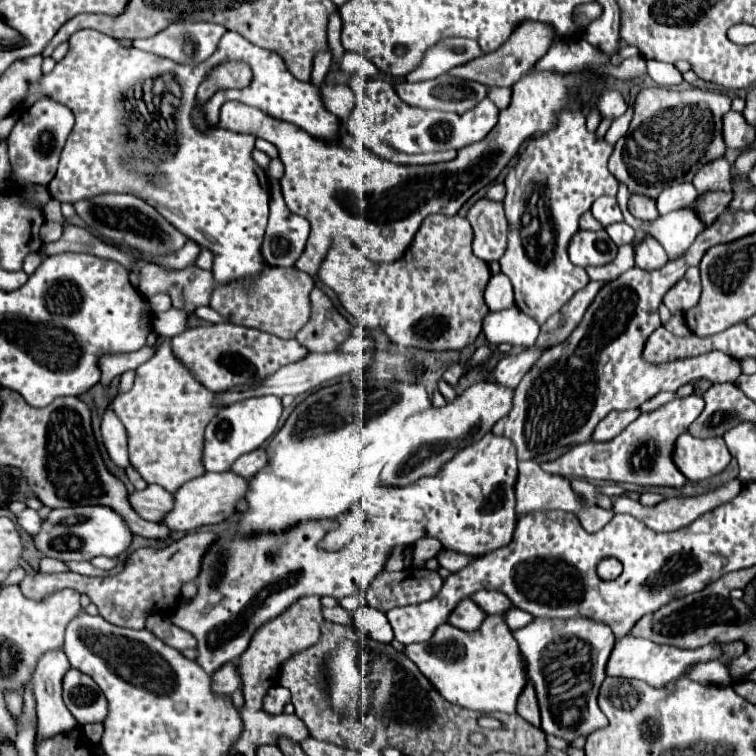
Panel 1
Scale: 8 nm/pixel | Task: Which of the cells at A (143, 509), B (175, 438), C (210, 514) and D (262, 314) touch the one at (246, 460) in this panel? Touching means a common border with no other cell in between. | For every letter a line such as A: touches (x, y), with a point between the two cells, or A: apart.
A: apart
B: apart
C: touches (238, 475)
D: apart

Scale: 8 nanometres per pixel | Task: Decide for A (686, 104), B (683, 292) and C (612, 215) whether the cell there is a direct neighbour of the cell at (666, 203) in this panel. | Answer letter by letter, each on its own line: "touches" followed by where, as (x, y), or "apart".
A: touches (663, 189)
B: apart
C: apart

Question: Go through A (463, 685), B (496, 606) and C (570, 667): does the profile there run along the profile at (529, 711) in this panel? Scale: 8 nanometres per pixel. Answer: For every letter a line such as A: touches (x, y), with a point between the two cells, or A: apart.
A: touches (520, 694)
B: apart
C: touches (537, 699)

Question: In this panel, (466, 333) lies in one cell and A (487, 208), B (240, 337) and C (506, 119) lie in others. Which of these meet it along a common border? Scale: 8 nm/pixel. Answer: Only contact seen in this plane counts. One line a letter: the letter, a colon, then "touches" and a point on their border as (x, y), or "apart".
A: touches (471, 242)
B: apart
C: touches (374, 260)

